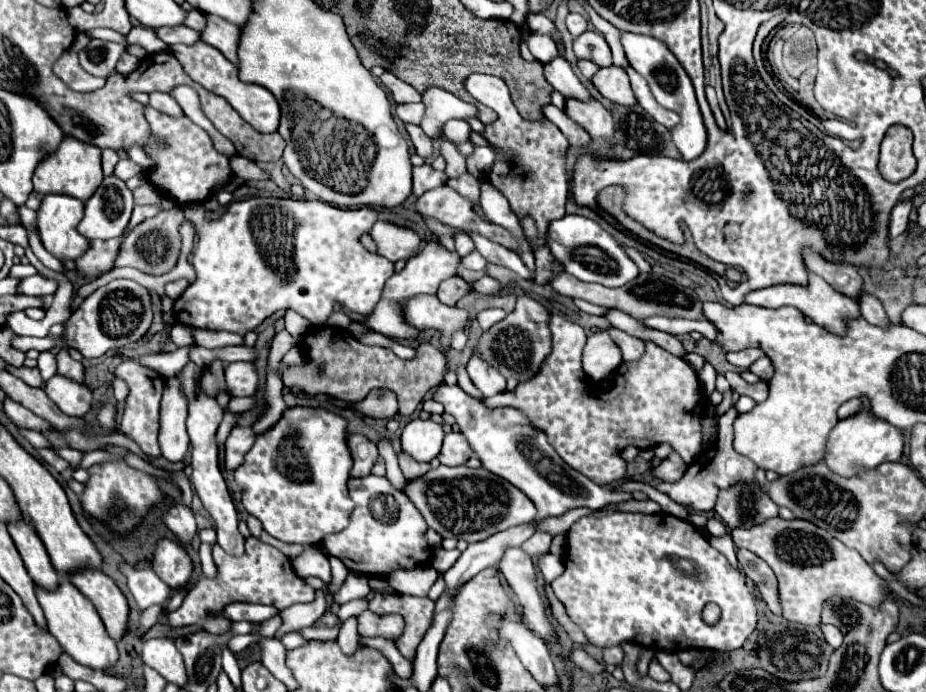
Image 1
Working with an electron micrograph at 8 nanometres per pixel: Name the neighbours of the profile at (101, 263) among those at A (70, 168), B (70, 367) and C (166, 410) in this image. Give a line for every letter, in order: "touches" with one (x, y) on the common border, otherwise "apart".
A: apart
B: apart
C: apart

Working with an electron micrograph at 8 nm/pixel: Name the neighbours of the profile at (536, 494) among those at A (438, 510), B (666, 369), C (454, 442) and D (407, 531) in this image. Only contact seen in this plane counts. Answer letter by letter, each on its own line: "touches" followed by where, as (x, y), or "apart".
A: touches (515, 486)
B: touches (548, 441)
C: touches (467, 442)
D: apart

